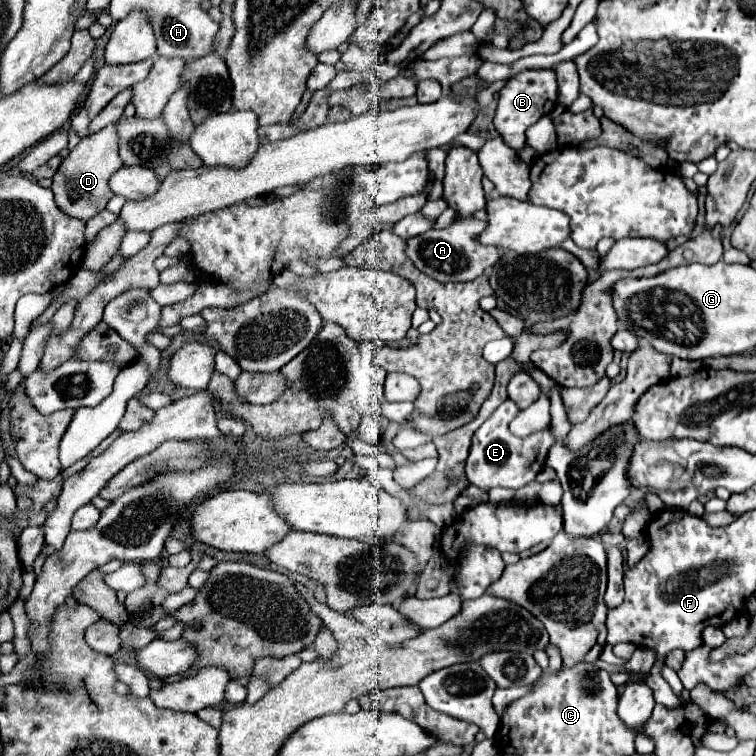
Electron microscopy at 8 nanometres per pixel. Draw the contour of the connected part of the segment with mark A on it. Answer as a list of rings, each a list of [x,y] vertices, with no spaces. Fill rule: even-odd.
[[[463,218],[463,222],[453,222],[443,230],[427,230],[419,238],[407,240],[407,256],[415,262],[415,268],[423,270],[427,276],[439,282],[467,282],[485,274],[499,262],[501,254],[495,246],[485,246],[479,242],[479,234],[487,228],[485,220]]]

